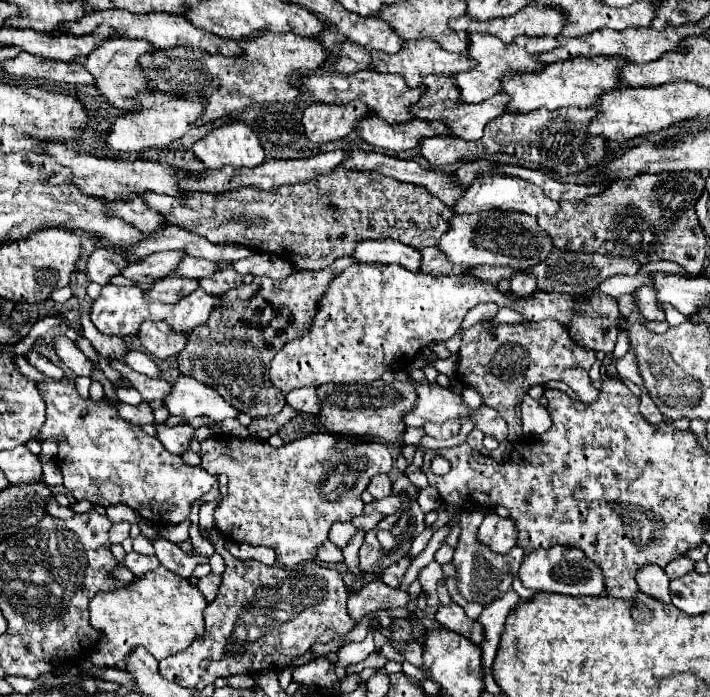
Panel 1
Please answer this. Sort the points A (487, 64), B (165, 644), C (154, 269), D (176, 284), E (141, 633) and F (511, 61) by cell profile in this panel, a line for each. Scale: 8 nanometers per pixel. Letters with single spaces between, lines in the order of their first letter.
A F
B E
C
D

